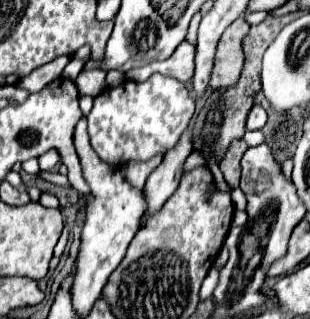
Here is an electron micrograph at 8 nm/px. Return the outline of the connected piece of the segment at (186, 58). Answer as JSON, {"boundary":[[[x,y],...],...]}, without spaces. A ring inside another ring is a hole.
{"boundary":[[[184,40],[170,58],[162,60],[162,62],[154,62],[154,64],[148,64],[144,68],[134,68],[126,74],[128,80],[136,80],[136,82],[144,82],[150,74],[154,72],[160,72],[164,76],[170,76],[170,78],[176,78],[180,82],[188,82],[192,76],[194,76],[194,54],[196,54],[196,46],[190,44],[188,40]]]}

